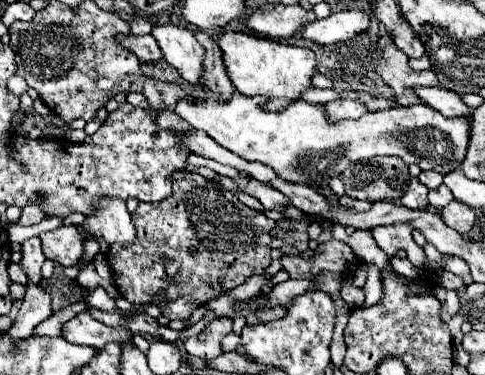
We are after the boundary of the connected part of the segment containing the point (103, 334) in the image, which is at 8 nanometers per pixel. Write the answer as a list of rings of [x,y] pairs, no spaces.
[[[82,312],[76,318],[68,320],[62,328],[62,336],[68,342],[74,344],[84,344],[84,346],[94,346],[94,348],[104,348],[106,344],[114,342],[118,346],[134,346],[132,334],[126,328],[110,328],[98,320],[94,320],[90,314]]]

